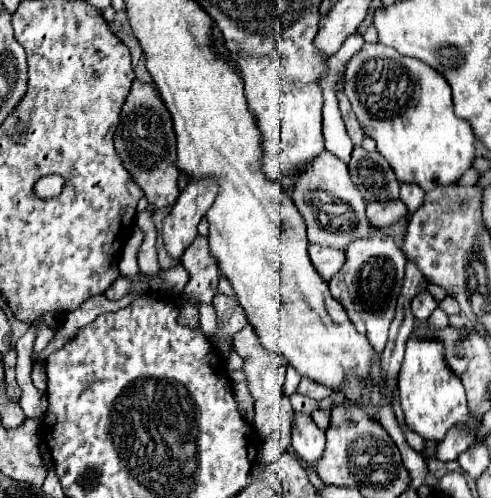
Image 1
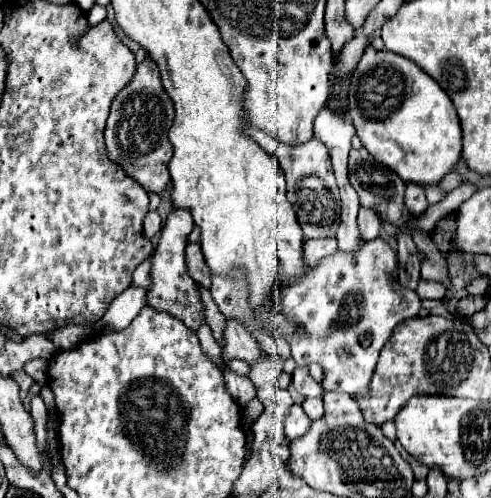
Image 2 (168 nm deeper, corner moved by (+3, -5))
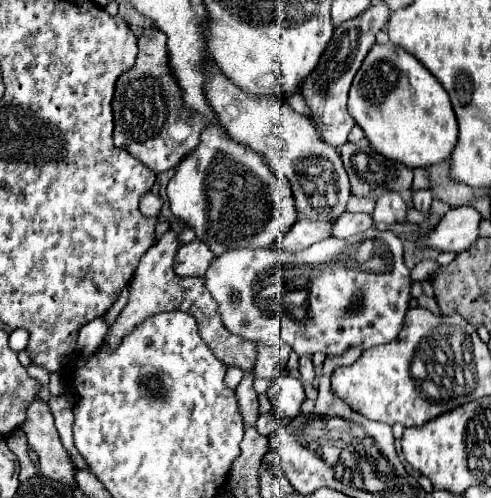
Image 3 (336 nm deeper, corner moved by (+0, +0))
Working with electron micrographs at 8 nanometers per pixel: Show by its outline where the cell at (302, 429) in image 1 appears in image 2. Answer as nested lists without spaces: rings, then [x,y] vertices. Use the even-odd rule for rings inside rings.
[[[291,405],[289,411],[285,413],[285,435],[287,435],[287,439],[291,441],[291,439],[297,439],[297,437],[305,435],[307,429],[309,429],[309,423],[311,421],[305,415],[303,407],[301,405]]]

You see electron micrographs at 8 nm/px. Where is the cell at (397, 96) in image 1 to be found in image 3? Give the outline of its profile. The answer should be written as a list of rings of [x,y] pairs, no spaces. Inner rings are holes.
[[[374,44],[364,58],[348,98],[348,112],[382,156],[408,168],[426,168],[452,156],[458,140],[458,120],[442,84],[404,48]]]

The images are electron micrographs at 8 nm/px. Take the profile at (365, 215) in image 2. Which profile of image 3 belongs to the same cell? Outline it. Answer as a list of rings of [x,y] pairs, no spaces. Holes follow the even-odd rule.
[[[344,212],[332,228],[332,236],[336,238],[348,238],[360,232],[366,232],[372,226],[372,216],[370,214],[354,214],[354,212]]]

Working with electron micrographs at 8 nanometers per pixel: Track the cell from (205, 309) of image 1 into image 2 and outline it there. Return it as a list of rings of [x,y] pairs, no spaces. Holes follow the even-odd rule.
[[[147,259],[147,261],[143,261],[143,263],[141,263],[141,265],[135,269],[131,285],[133,285],[133,287],[149,287],[149,283],[151,283],[149,269],[151,269],[151,261]]]

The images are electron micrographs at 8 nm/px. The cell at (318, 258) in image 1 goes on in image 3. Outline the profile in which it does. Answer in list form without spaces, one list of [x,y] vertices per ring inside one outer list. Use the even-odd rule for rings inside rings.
[[[298,218],[296,224],[284,232],[284,236],[280,236],[276,240],[276,248],[284,250],[284,252],[300,252],[310,248],[312,244],[326,240],[328,238],[328,228],[332,228],[330,222],[324,220],[306,220],[306,218]]]

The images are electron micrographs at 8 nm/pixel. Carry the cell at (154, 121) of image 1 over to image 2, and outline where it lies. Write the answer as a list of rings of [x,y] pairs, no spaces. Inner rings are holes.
[[[151,57],[137,65],[137,71],[129,85],[113,99],[111,113],[105,127],[107,155],[113,163],[119,163],[137,183],[149,193],[161,193],[169,183],[167,163],[173,155],[173,145],[167,139],[175,109],[173,101],[165,93],[159,77],[159,67]]]

